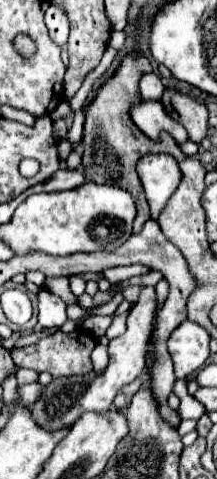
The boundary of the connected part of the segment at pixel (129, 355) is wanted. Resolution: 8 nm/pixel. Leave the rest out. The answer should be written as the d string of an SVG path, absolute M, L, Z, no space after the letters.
M143 287L139 293L137 303L133 305L129 319L127 319L127 331L125 335L109 341L109 367L103 375L87 373L83 377L63 377L53 379L47 387L43 387L41 399L31 405L31 411L41 427L47 427L49 431L57 431L59 427L73 425L85 411L103 413L113 407L115 395L121 391L123 385L137 379L145 369L145 353L147 345L151 343L151 329L153 329L153 317L157 311L157 293L155 287Z

